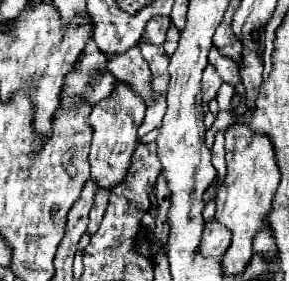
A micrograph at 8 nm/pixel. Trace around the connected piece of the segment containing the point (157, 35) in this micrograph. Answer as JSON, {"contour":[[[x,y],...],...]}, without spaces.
{"contour":[[[159,17],[159,19],[151,19],[145,27],[145,39],[151,41],[153,45],[161,45],[165,41],[165,35],[169,31],[169,25],[171,25],[171,19],[169,17]]]}

